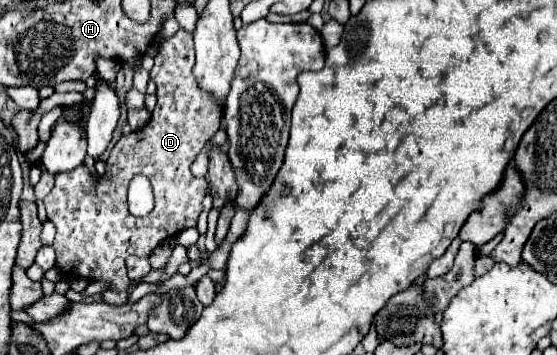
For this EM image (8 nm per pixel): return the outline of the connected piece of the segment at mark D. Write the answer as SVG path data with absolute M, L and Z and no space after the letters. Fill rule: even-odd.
M180 29L172 39L168 39L160 47L154 61L156 63L150 71L150 79L158 87L158 93L156 93L158 103L156 103L150 123L140 131L132 131L132 133L120 137L120 141L116 143L116 147L112 149L110 157L106 161L106 173L102 177L92 179L86 165L80 165L74 171L60 173L56 177L54 189L44 199L48 219L56 225L56 239L54 239L56 267L68 277L80 277L86 281L106 281L106 283L110 283L112 291L128 291L132 285L126 275L128 257L146 257L148 259L158 243L174 237L184 227L196 227L198 215L202 211L202 199L208 193L208 181L204 177L194 177L190 173L190 165L196 159L196 155L202 151L206 141L218 131L220 119L222 119L220 109L216 109L216 105L212 105L212 97L206 97L206 93L200 93L196 79L192 77L194 45L192 45L190 33L184 33ZM138 173L142 173L150 179L154 197L156 197L156 205L146 217L134 217L126 205L128 183Z

